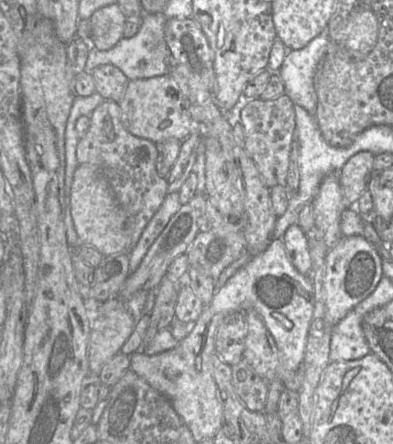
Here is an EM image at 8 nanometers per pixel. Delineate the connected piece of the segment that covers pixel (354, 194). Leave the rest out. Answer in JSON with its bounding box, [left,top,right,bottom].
[339,151,375,208]

